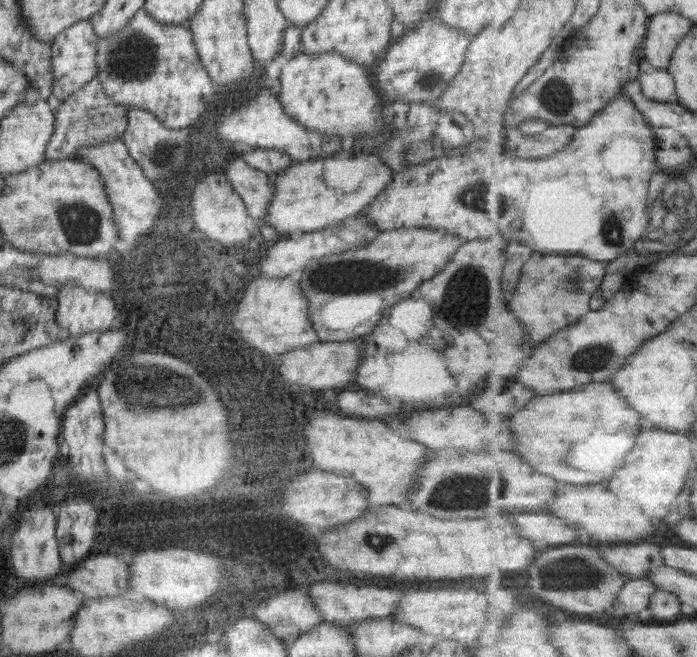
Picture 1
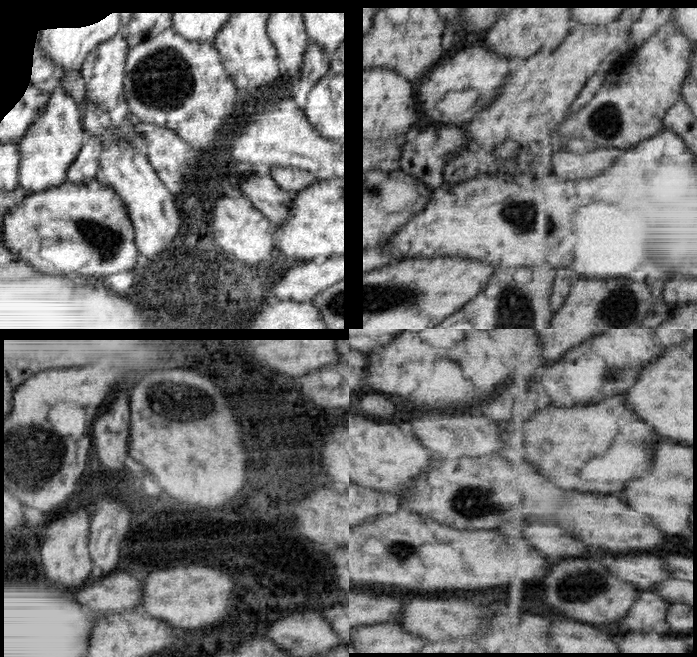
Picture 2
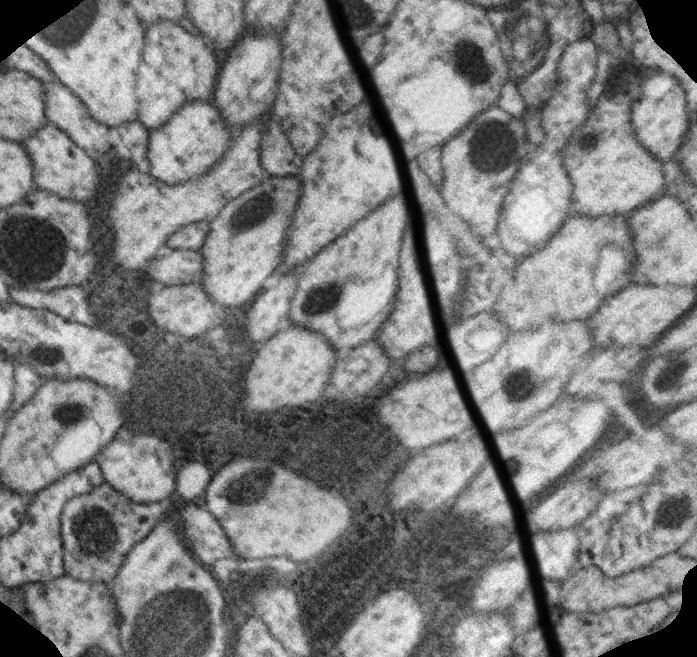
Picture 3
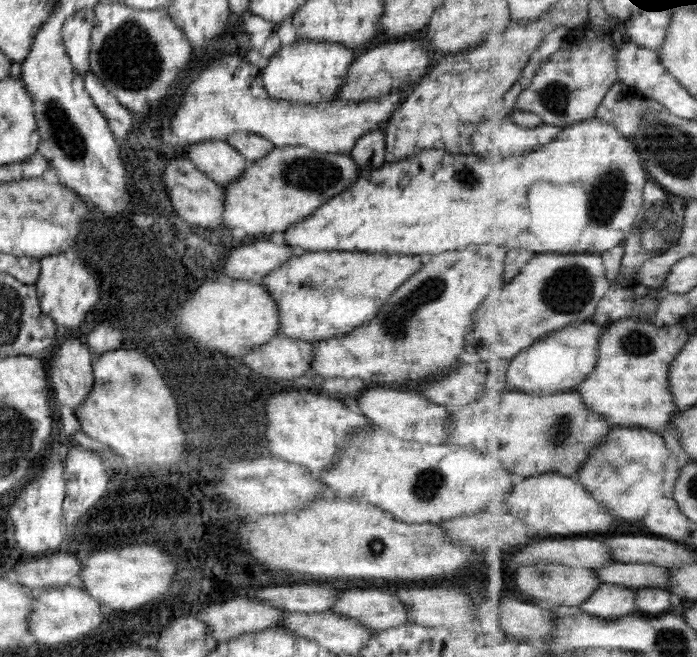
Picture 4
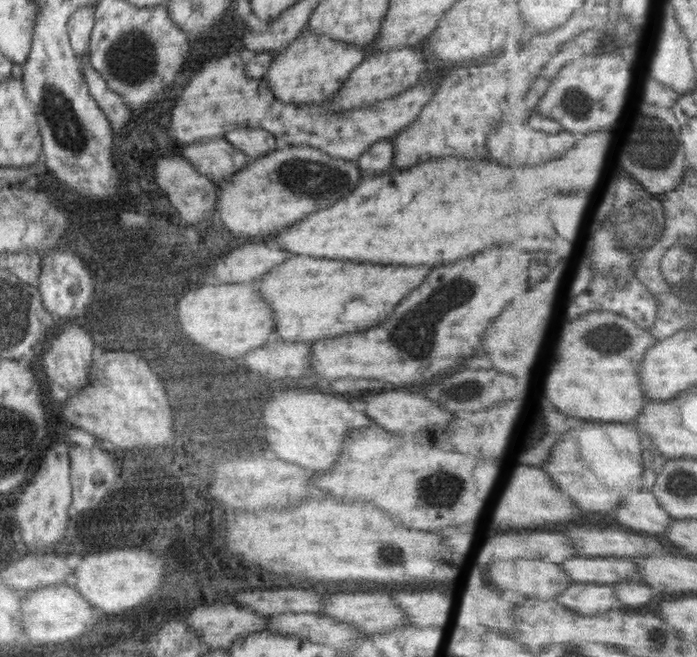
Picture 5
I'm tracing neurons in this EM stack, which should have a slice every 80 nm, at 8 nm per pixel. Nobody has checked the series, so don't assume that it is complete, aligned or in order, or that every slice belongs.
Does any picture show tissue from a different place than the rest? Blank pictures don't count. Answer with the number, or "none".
none

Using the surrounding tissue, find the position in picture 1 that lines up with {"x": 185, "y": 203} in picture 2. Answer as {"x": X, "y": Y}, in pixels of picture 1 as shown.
{"x": 156, "y": 182}

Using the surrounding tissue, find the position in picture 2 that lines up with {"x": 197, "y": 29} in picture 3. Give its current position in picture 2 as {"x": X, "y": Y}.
{"x": 445, "y": 16}

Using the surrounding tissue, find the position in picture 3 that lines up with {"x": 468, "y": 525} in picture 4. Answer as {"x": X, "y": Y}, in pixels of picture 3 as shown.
{"x": 571, "y": 393}

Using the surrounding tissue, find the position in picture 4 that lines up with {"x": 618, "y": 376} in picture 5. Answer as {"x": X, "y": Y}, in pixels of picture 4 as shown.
{"x": 638, "y": 382}

